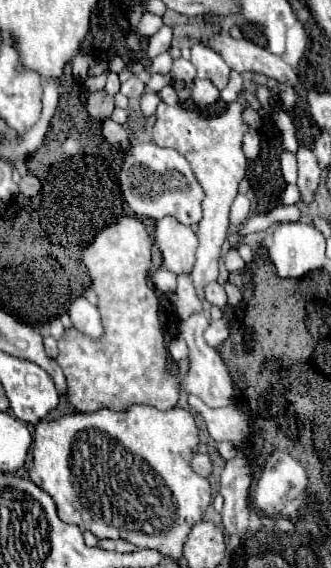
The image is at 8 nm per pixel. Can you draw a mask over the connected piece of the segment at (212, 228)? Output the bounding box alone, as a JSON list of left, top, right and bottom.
[153,91,247,299]

